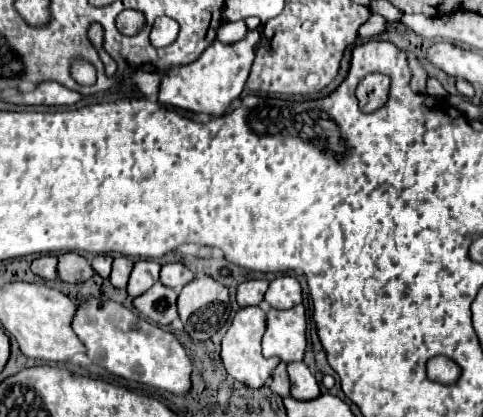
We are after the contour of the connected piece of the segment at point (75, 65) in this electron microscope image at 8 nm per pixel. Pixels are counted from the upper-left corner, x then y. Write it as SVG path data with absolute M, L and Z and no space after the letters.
M74 59L70 63L70 75L80 85L92 85L96 81L96 69L92 67L92 63L88 63L84 59Z

